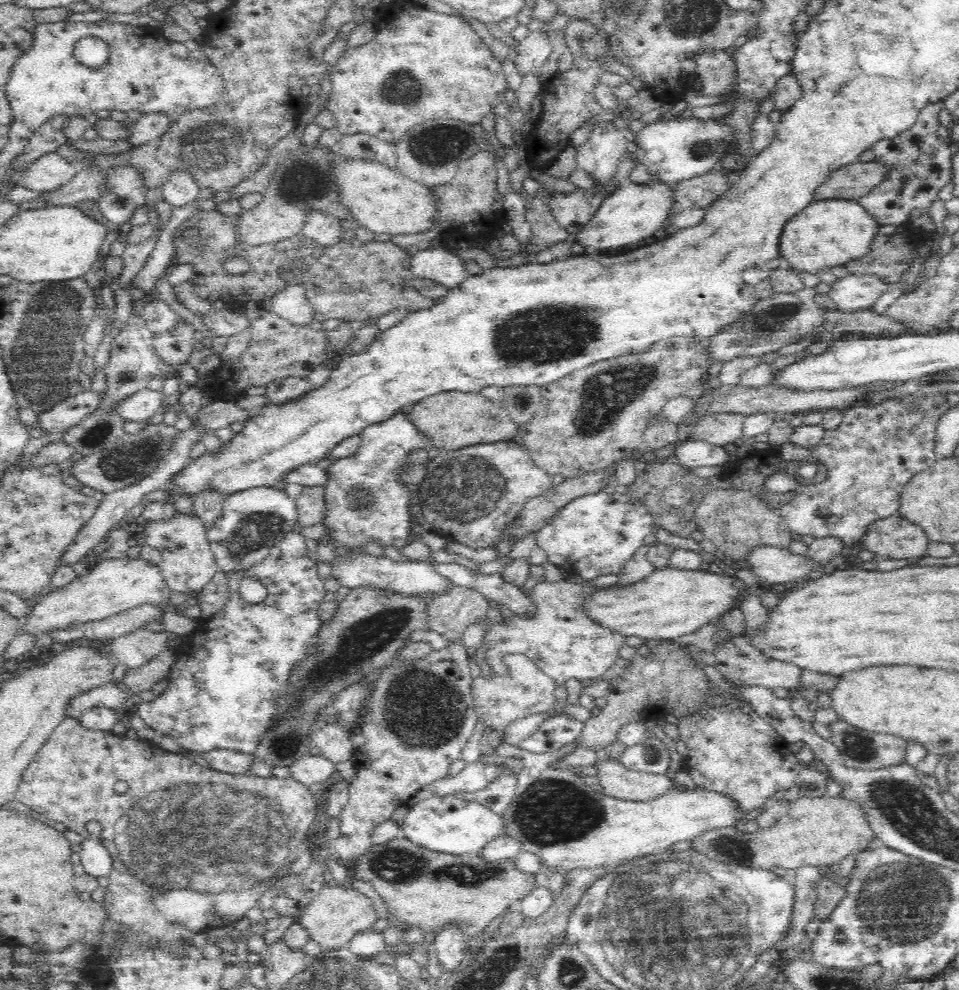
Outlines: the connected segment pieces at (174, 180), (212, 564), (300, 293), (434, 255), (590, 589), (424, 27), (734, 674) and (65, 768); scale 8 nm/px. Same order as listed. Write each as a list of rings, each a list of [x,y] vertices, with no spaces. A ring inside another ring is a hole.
[[[175,169],[169,173],[162,189],[164,200],[176,208],[196,200],[201,187],[192,171]]]
[[[194,510],[189,514],[175,511],[171,518],[149,520],[144,525],[139,541],[154,550],[160,550],[162,558],[157,566],[170,590],[186,594],[199,592],[219,571],[208,540],[207,530],[209,527]]]
[[[291,286],[287,291],[262,302],[261,307],[293,325],[308,327],[315,318],[315,310],[301,286]]]
[[[444,248],[418,250],[411,257],[410,271],[415,278],[435,281],[449,290],[470,276],[460,256]]]
[[[642,545],[623,564],[617,574],[618,582],[614,585],[600,586],[583,579],[578,583],[570,575],[557,582],[544,580],[524,594],[528,607],[522,612],[514,613],[514,618],[504,618],[502,622],[496,622],[482,616],[474,623],[480,623],[480,628],[486,630],[486,634],[482,636],[486,648],[478,656],[490,665],[496,676],[506,678],[510,674],[509,668],[503,664],[503,657],[509,654],[523,655],[552,678],[556,687],[560,687],[562,691],[568,680],[583,681],[603,676],[621,658],[621,650],[626,646],[628,636],[592,619],[591,602],[596,593],[635,585],[652,574],[655,570],[646,559],[647,550],[648,547]]]
[[[378,5],[371,13],[377,28],[375,37],[355,49],[344,51],[337,63],[331,67],[333,91],[331,92],[328,108],[336,117],[336,130],[340,131],[343,135],[366,133],[397,146],[399,142],[402,142],[403,138],[408,136],[408,132],[412,132],[418,125],[443,118],[459,120],[465,123],[480,123],[482,118],[486,118],[488,114],[492,113],[492,108],[506,102],[504,94],[508,90],[508,85],[506,84],[506,76],[504,75],[504,71],[502,71],[500,61],[494,57],[492,50],[480,38],[480,34],[472,28],[472,24],[464,20],[464,18],[460,18],[456,14],[448,15],[440,13],[440,11],[435,12],[432,9],[406,10],[406,6],[404,6],[404,12],[398,12],[398,6],[385,8]]]
[[[750,637],[734,638],[726,644],[718,645],[716,651],[716,670],[722,675],[722,680],[734,689],[774,690],[774,688],[792,689],[797,687],[802,669],[794,664],[768,657],[752,644]]]
[[[66,717],[56,728],[52,731],[52,734],[48,737],[48,740],[42,744],[40,747],[40,750],[36,750],[36,755],[33,756],[32,759],[30,759],[30,762],[28,764],[28,767],[25,768],[24,771],[21,772],[21,778],[18,780],[16,784],[16,792],[14,792],[14,799],[22,802],[26,806],[30,807],[35,815],[38,817],[46,816],[45,818],[55,820],[56,822],[62,822],[69,830],[74,830],[78,834],[80,834],[84,839],[90,839],[90,832],[88,832],[88,828],[86,828],[86,824],[90,822],[90,820],[97,820],[100,822],[102,826],[102,831],[100,832],[99,840],[110,852],[111,855],[115,858],[115,867],[112,869],[112,872],[110,873],[109,878],[109,885],[104,888],[105,890],[105,897],[104,897],[104,907],[106,907],[106,911],[110,913],[110,916],[112,918],[110,919],[111,922],[114,924],[128,924],[129,926],[134,926],[135,930],[139,931],[139,934],[143,935],[143,938],[146,939],[154,939],[154,941],[159,942],[167,942],[167,946],[178,946],[182,951],[185,951],[186,948],[181,948],[179,939],[181,937],[184,937],[186,939],[192,938],[192,933],[190,932],[205,932],[208,929],[214,927],[228,927],[232,926],[233,923],[238,922],[238,920],[242,919],[245,914],[252,908],[258,908],[258,902],[260,902],[260,898],[264,896],[264,894],[267,894],[267,890],[272,890],[272,878],[276,878],[280,872],[282,874],[287,874],[287,870],[290,868],[290,864],[294,862],[297,859],[298,854],[298,846],[300,846],[300,843],[302,840],[306,839],[309,834],[310,827],[312,826],[312,822],[314,822],[314,817],[316,816],[316,812],[318,810],[316,809],[318,805],[318,801],[316,800],[315,795],[312,795],[310,791],[308,791],[308,787],[305,784],[302,784],[301,782],[298,782],[294,777],[288,777],[288,778],[276,778],[274,776],[270,777],[260,777],[255,775],[248,775],[248,776],[242,776],[240,774],[224,774],[222,772],[219,772],[215,769],[206,769],[200,766],[200,764],[195,764],[188,760],[187,758],[183,757],[179,753],[173,753],[167,750],[164,750],[163,748],[158,747],[156,744],[152,744],[150,742],[144,742],[144,741],[133,741],[132,739],[128,739],[125,736],[119,736],[115,735],[114,733],[107,733],[102,731],[90,731],[84,729],[82,725],[80,724],[80,721],[78,719],[70,719]],[[118,780],[125,780],[129,784],[129,789],[119,795],[114,791],[114,784],[118,782]]]

